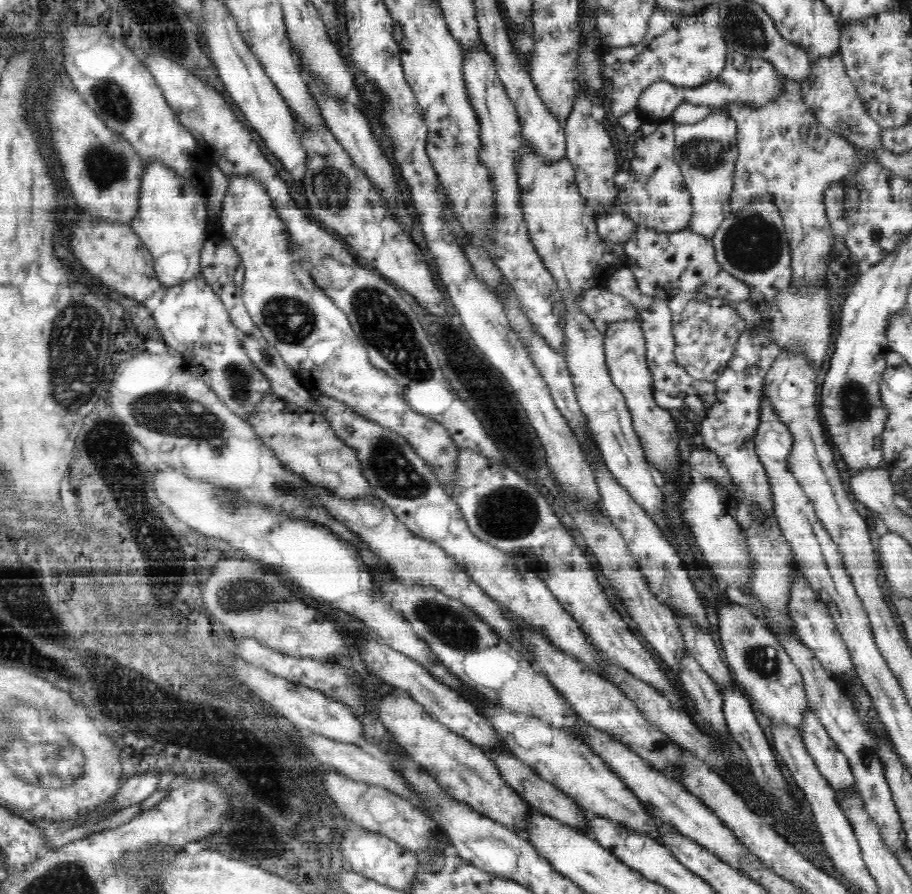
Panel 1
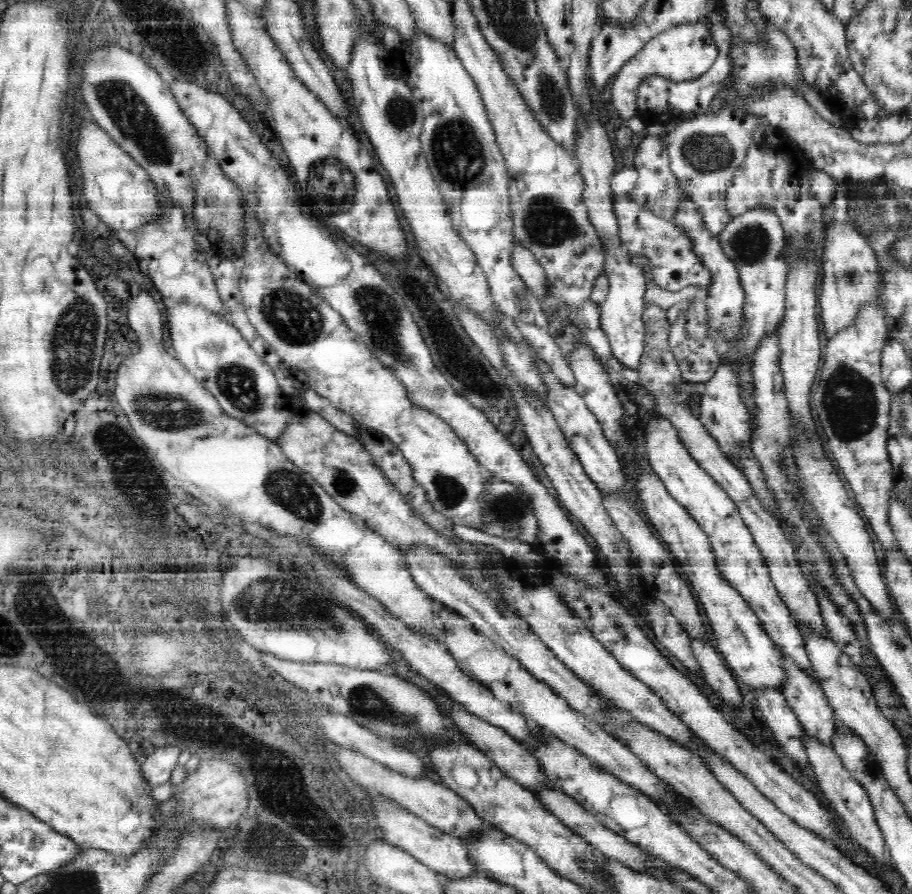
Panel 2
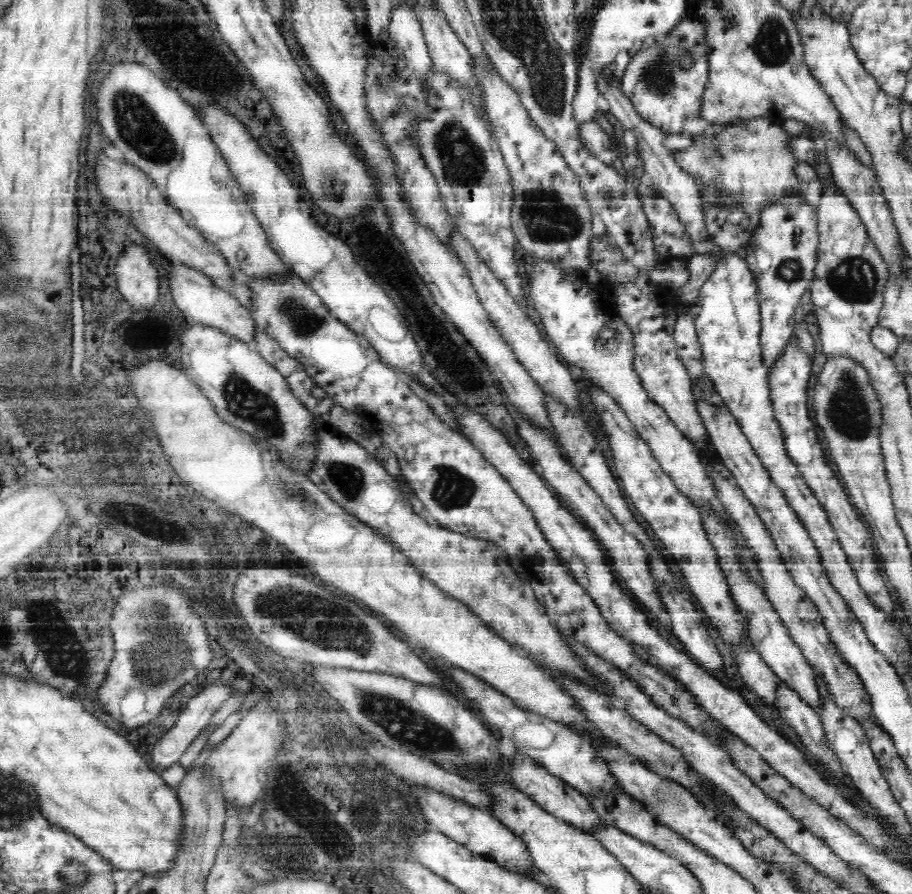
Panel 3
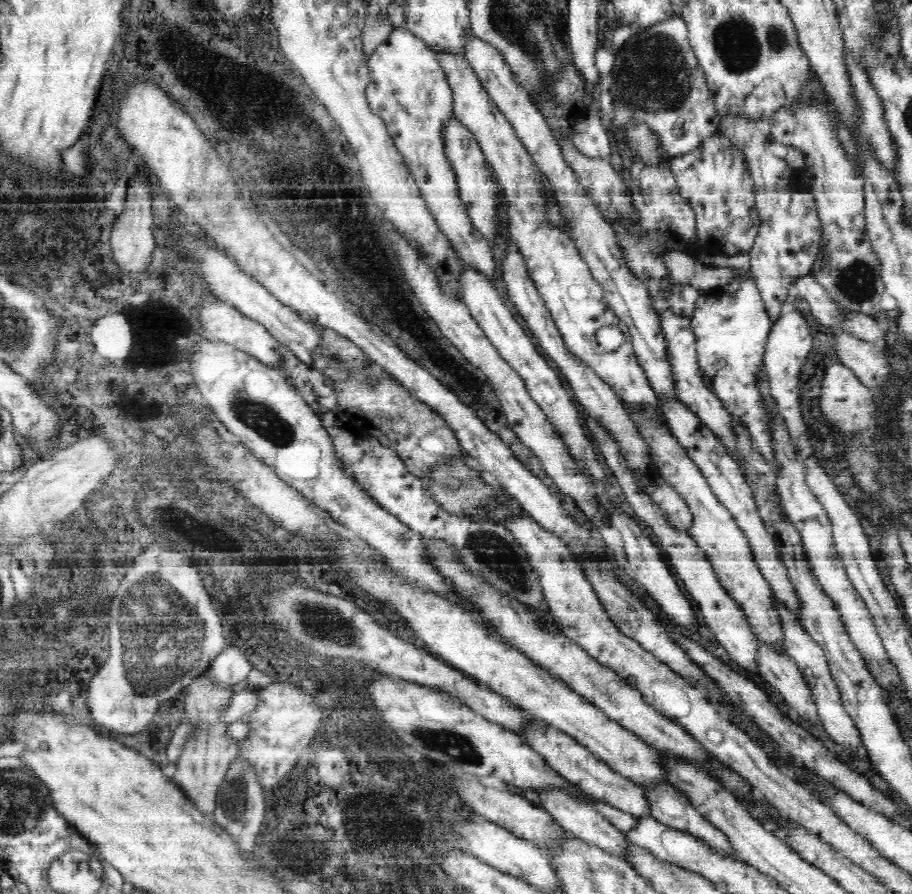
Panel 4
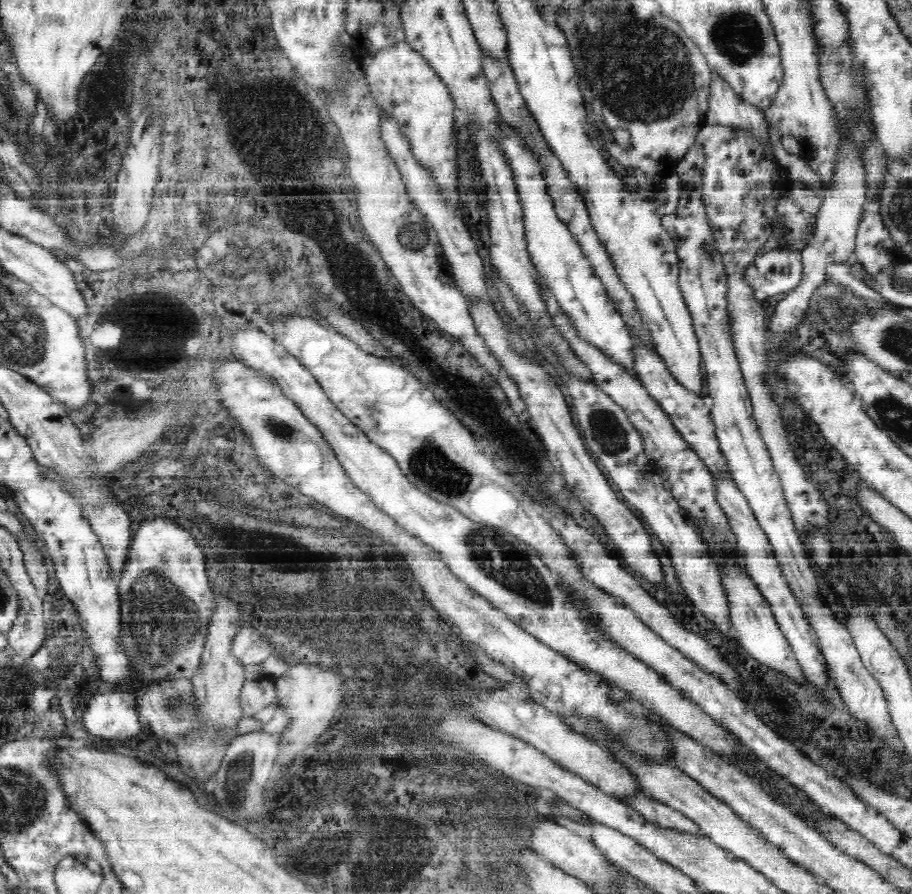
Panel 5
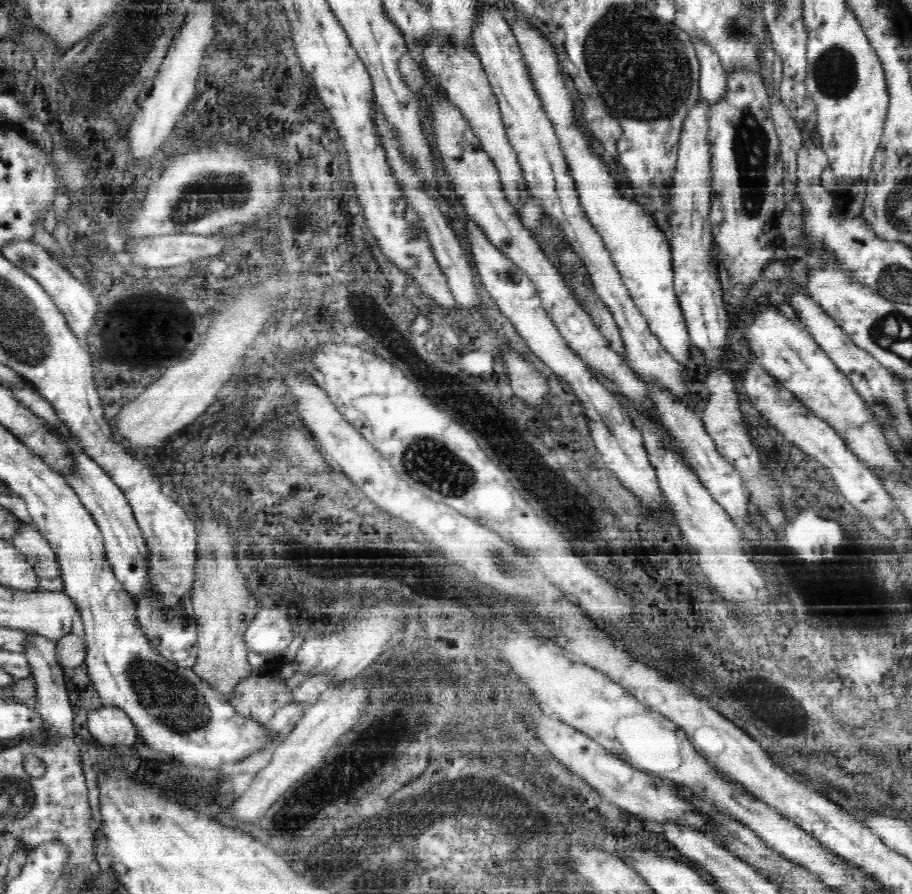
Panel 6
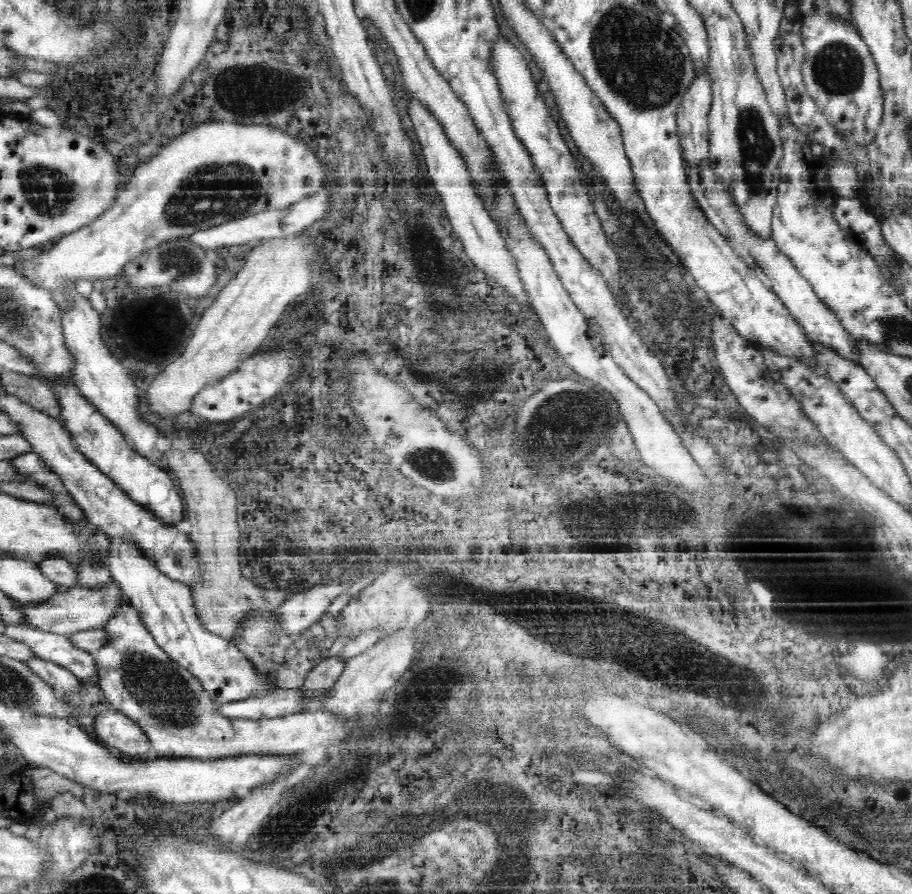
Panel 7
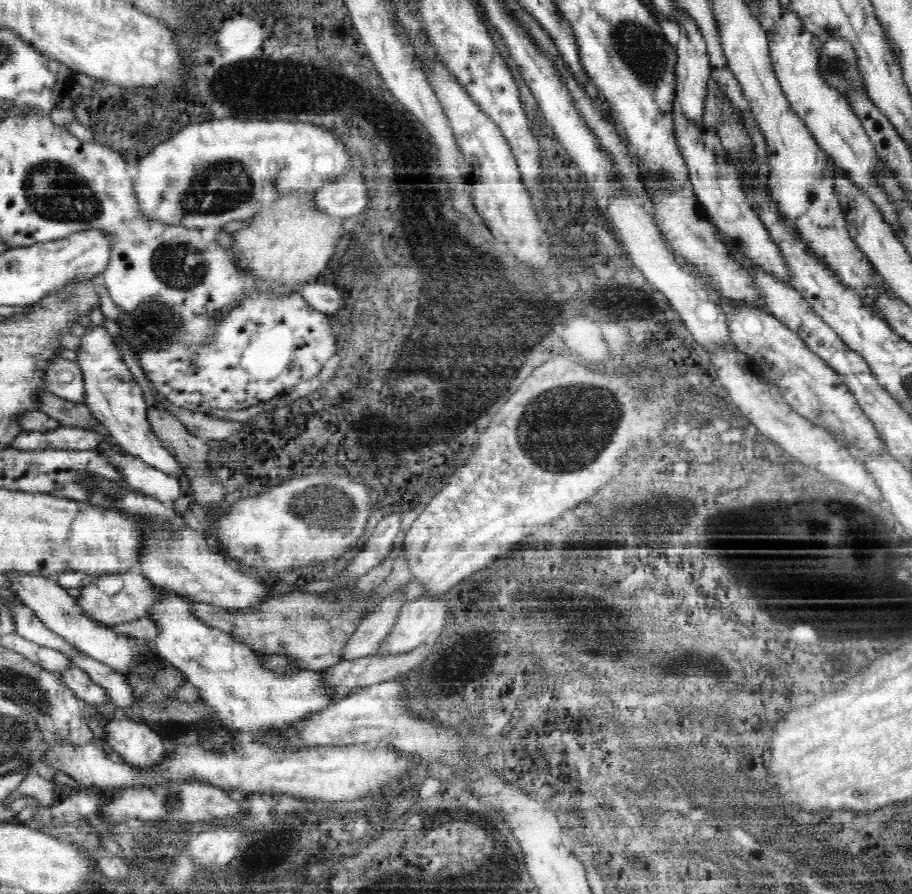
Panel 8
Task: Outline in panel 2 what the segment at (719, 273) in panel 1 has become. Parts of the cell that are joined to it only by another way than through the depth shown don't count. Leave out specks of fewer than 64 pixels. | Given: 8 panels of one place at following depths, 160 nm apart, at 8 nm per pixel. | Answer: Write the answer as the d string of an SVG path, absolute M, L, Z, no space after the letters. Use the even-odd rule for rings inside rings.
M630 193L622 196L614 195L613 205L625 251L629 254L646 256L649 260L642 268L647 283L654 283L672 293L681 292L688 285L697 285L706 292L711 285L711 272L698 258L690 239L678 230L674 223L655 216L649 210L644 210L642 205L638 205L630 197Z

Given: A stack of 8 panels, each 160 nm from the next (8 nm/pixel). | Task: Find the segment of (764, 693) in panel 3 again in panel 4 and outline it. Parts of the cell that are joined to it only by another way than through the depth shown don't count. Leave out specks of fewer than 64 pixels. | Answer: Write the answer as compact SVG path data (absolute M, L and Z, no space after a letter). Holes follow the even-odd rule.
M585 413L585 415L586 428L591 434L590 438L598 446L597 449L600 450L600 454L604 456L610 472L618 480L623 495L626 496L628 504L634 510L635 518L658 536L660 546L668 552L668 558L670 558L668 564L675 570L678 579L682 580L688 596L696 602L698 612L702 614L702 623L707 624L708 628L712 629L714 635L718 638L718 642L726 648L724 650L726 659L730 660L732 664L738 662L740 666L744 666L748 670L759 668L759 641L749 626L746 613L744 613L740 605L729 597L728 592L720 585L712 564L701 552L693 536L689 532L680 532L680 530L672 528L672 525L668 525L668 516L664 516L664 513L661 513L660 509L652 504L648 496L637 492L636 475L632 473L632 469L628 469L626 461L622 461L622 458L620 458L620 448L617 448L616 441L608 436L608 429L604 429L604 425L600 425L600 421L596 421L596 417L588 416L588 413Z

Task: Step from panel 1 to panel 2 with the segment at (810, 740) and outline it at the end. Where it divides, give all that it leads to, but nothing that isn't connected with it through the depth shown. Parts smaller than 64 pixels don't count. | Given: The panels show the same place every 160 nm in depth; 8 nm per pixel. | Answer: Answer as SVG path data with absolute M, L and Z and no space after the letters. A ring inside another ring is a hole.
M781 651L781 654L783 655L783 665L786 666L787 675L787 682L783 686L782 694L788 706L796 713L804 732L808 733L808 737L812 737L816 741L822 741L824 745L832 748L834 734L836 733L836 718L834 718L834 711L823 694L823 688L818 681L812 680L808 673L804 673L804 669L800 669L796 665L796 661L792 661L792 657L788 657L784 651Z

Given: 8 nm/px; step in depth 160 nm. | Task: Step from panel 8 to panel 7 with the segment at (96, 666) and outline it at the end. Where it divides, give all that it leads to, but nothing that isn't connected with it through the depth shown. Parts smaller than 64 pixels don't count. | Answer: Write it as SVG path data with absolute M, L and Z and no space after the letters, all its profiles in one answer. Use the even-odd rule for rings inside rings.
M7 625L4 636L26 643L34 655L63 666L83 682L97 678L94 654L74 646L69 636L61 637L26 625Z

